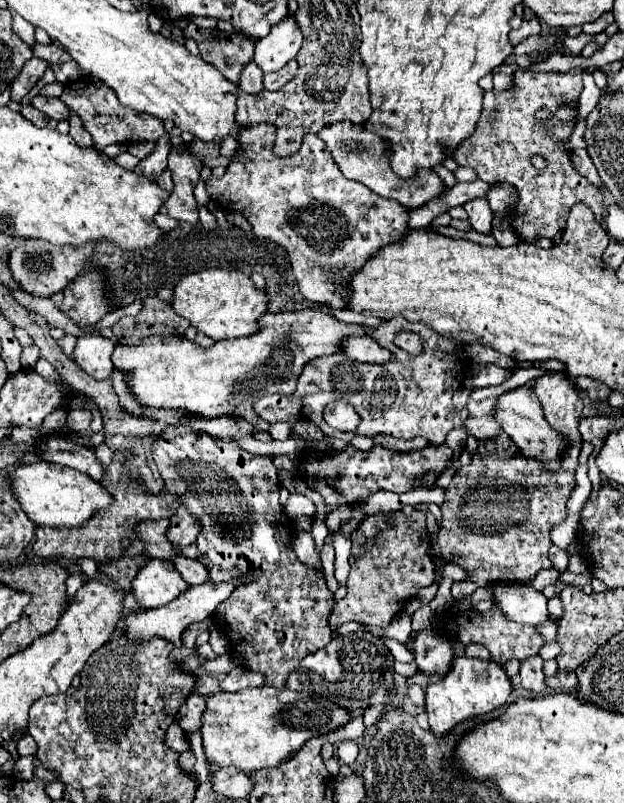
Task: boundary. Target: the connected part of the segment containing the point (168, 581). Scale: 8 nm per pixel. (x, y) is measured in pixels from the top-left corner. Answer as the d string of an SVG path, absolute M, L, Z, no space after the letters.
M151 559L133 581L133 595L137 597L139 605L147 609L167 605L187 589L189 585L183 581L173 563L159 559Z

